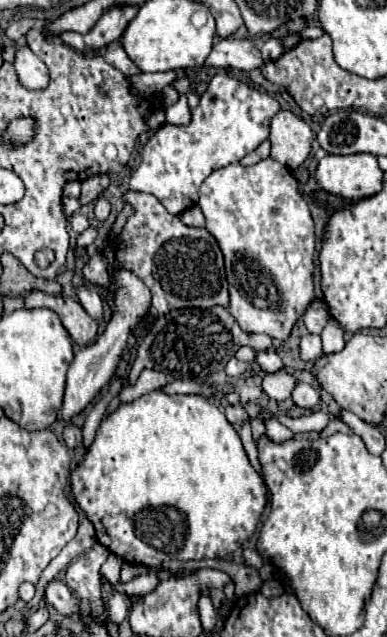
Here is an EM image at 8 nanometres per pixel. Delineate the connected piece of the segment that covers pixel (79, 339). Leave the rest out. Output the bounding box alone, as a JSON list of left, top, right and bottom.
[25,291,97,347]

